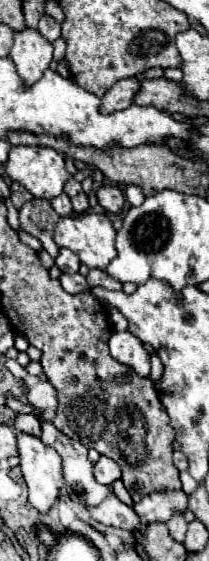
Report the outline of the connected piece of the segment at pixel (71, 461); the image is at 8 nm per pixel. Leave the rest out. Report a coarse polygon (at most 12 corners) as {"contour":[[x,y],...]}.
{"contour":[[51,422],[43,444],[63,458],[67,494],[97,506],[109,494],[93,476],[87,448],[73,444]]}

